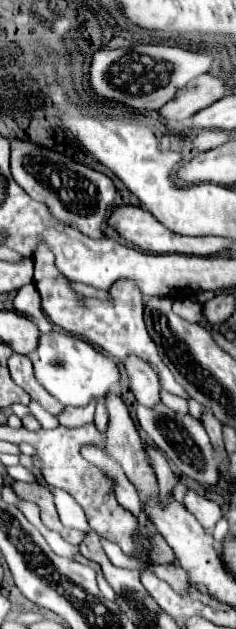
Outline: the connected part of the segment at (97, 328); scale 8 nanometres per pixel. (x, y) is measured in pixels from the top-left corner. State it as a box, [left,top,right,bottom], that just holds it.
[33,245,189,399]

